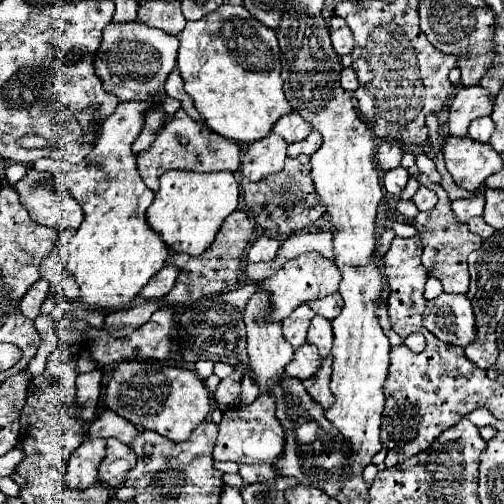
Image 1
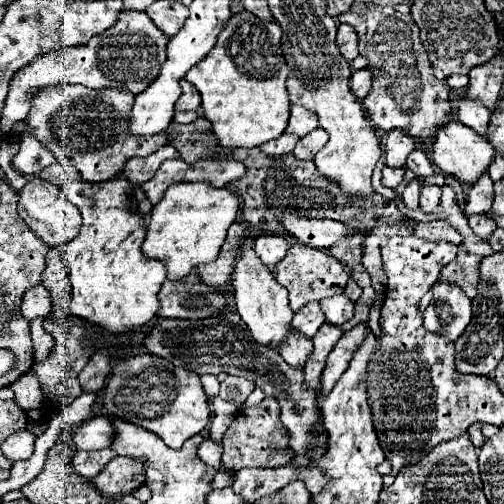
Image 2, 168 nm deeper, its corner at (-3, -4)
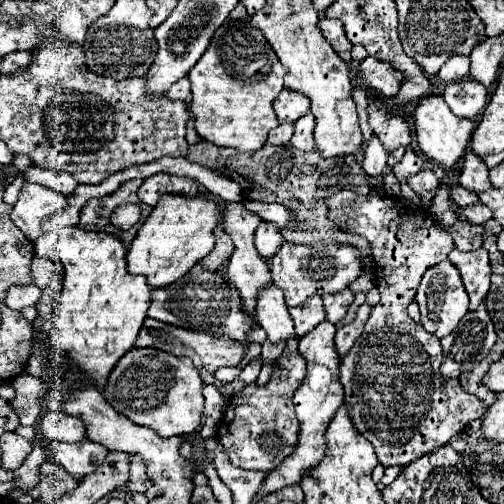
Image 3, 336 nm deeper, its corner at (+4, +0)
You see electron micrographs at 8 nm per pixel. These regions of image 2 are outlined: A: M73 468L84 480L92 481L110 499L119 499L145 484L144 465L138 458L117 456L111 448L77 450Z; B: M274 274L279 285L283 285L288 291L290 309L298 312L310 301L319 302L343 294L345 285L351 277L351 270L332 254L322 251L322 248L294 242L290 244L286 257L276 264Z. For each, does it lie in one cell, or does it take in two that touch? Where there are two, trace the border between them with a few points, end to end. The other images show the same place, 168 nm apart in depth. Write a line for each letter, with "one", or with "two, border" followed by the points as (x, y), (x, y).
A: two, border (117, 456), (114, 456), (92, 480)
B: one

